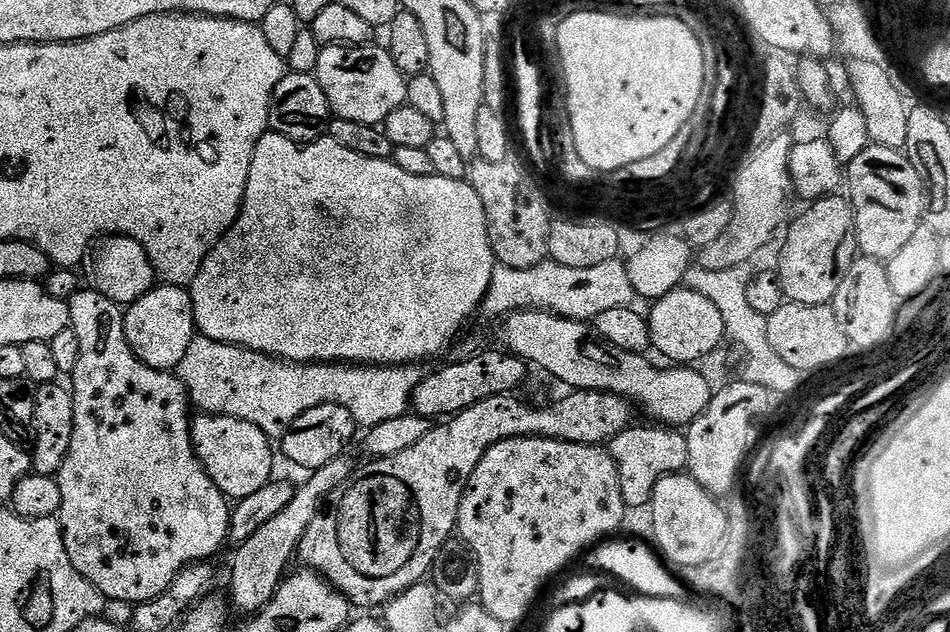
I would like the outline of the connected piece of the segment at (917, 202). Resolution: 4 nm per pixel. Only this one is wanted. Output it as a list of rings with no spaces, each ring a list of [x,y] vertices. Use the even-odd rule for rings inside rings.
[[[869,143],[868,148],[862,150],[862,154],[858,154],[858,158],[846,165],[846,188],[847,184],[846,196],[856,219],[857,249],[875,260],[891,260],[913,237],[926,216],[926,193],[918,170],[908,161],[907,155],[901,149]]]

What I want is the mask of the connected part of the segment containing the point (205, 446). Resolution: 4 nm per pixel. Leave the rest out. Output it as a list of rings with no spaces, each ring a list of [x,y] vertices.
[[[200,414],[192,421],[192,445],[196,457],[202,462],[206,474],[218,486],[218,490],[235,502],[262,490],[274,478],[272,472],[273,441],[254,426],[254,422],[242,422],[229,416]]]

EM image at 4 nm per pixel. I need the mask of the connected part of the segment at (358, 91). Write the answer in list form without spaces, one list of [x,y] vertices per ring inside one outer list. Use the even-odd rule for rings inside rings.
[[[369,42],[359,46],[326,44],[321,47],[314,75],[331,111],[341,120],[380,126],[386,118],[390,118],[390,114],[394,114],[394,110],[408,103],[408,80],[402,70],[394,66],[394,58],[387,47],[375,48],[374,45]]]

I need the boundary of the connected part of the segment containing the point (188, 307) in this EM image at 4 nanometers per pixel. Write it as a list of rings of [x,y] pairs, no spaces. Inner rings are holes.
[[[171,282],[152,288],[145,296],[140,296],[127,305],[124,312],[126,342],[130,342],[132,353],[146,366],[159,372],[179,369],[190,342],[198,335],[196,319],[192,313],[192,294],[188,288],[179,288]],[[136,300],[136,301],[135,301]]]

